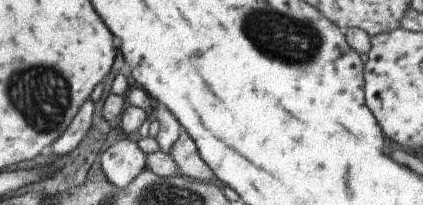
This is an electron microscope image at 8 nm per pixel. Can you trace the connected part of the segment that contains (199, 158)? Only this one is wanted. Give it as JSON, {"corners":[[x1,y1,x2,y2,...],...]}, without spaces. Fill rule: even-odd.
{"corners":[[188,131,183,132,171,155,178,162,181,173,184,175,203,182,212,182,217,179,214,169,200,153,199,144,194,141,194,137]]}

